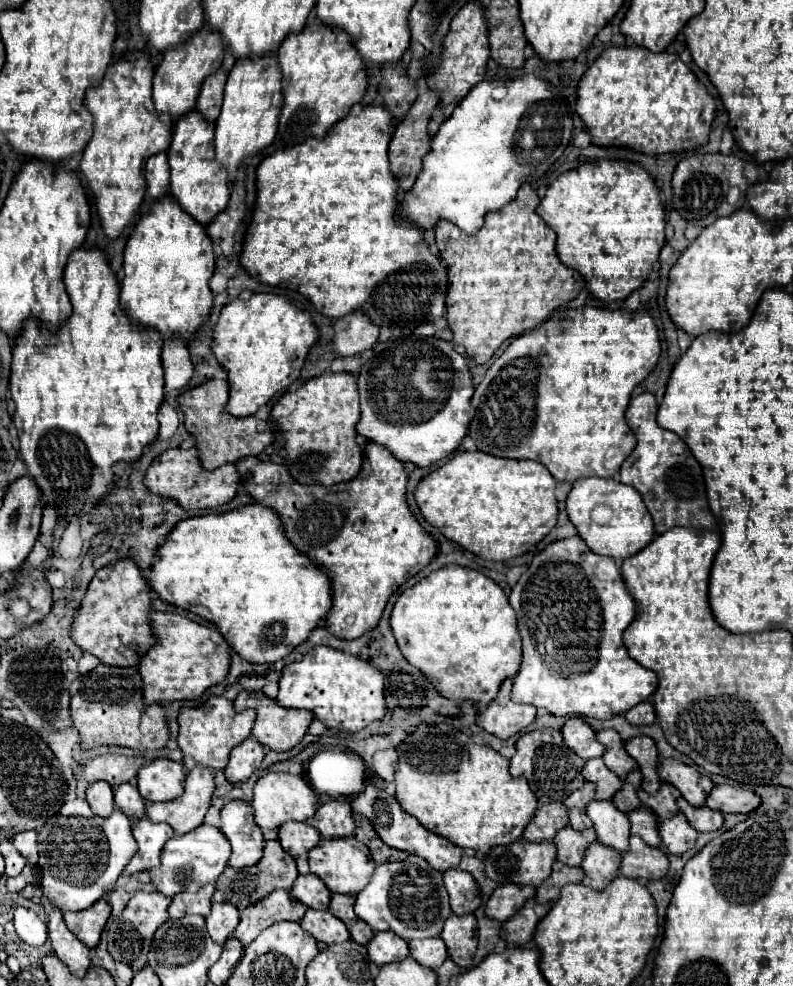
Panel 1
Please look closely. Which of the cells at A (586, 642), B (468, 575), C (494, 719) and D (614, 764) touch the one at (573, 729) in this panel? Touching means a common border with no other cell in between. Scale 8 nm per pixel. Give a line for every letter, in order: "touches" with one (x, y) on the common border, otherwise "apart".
A: touches (578, 716)
B: apart
C: apart
D: touches (601, 743)

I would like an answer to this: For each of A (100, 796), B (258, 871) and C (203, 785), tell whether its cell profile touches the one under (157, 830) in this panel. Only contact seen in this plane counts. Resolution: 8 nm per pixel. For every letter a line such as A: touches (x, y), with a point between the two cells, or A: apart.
A: apart
B: apart
C: touches (161, 822)

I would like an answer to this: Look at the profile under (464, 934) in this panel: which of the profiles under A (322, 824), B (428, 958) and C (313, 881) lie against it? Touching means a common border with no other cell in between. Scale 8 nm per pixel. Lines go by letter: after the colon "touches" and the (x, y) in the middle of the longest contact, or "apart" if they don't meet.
A: apart
B: touches (445, 945)
C: apart

